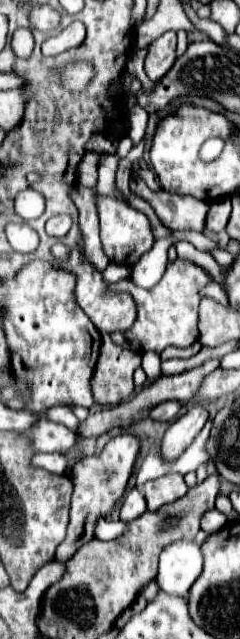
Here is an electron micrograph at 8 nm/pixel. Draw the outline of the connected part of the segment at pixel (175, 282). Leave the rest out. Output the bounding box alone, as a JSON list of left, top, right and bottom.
[109,262,209,354]

